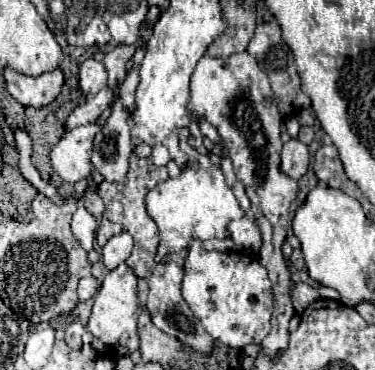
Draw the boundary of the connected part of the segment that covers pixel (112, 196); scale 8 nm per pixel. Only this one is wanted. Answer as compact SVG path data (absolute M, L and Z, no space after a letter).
M132 153L128 179L124 183L100 183L98 185L98 195L102 197L102 201L106 205L106 209L102 213L102 219L98 223L98 229L96 229L98 245L104 247L104 239L108 239L112 235L118 235L122 231L130 233L134 237L134 251L132 251L132 255L126 263L128 263L128 267L134 269L134 273L138 277L144 277L146 275L144 271L156 263L154 257L156 257L156 247L158 247L158 233L156 233L156 223L146 213L144 197L162 179L164 179L164 169L156 167L152 163L152 159L142 159L142 157Z

